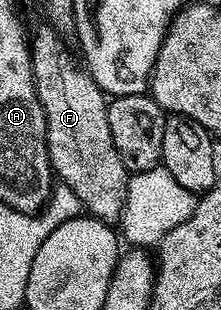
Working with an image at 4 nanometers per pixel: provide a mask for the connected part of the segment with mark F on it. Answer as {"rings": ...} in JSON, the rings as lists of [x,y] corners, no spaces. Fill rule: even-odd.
{"rings":[[[42,26],[31,36],[33,53],[33,81],[37,87],[37,97],[45,108],[47,122],[47,150],[49,161],[53,167],[53,175],[60,183],[65,184],[79,198],[82,209],[96,220],[113,226],[121,219],[124,203],[127,202],[128,184],[131,173],[123,166],[123,158],[119,158],[119,150],[115,150],[115,142],[111,138],[111,126],[107,122],[106,93],[94,82],[93,77],[79,63],[78,57],[69,53],[70,45],[62,40],[53,28]]]}

